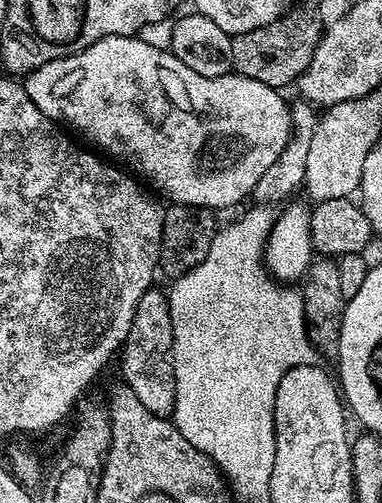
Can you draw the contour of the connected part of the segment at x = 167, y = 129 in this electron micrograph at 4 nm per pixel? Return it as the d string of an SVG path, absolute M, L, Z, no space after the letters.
M108 35L79 53L47 61L39 69L24 76L23 86L27 97L35 101L37 108L47 118L58 125L64 125L70 132L78 131L86 139L84 140L86 144L94 143L89 145L96 148L98 152L104 153L110 160L124 165L134 176L144 180L154 192L162 191L169 198L167 200L183 206L218 209L217 207L233 207L240 199L248 200L259 177L263 177L263 173L267 173L267 169L275 165L275 159L283 153L283 149L289 143L289 136L293 133L291 107L288 102L285 104L285 99L281 96L284 94L278 88L268 87L263 85L263 81L255 81L251 77L243 77L236 73L219 77L203 77L195 73L195 69L187 69L187 65L183 65L183 61L179 61L179 57L175 57L172 51L147 45L146 41L132 35Z

